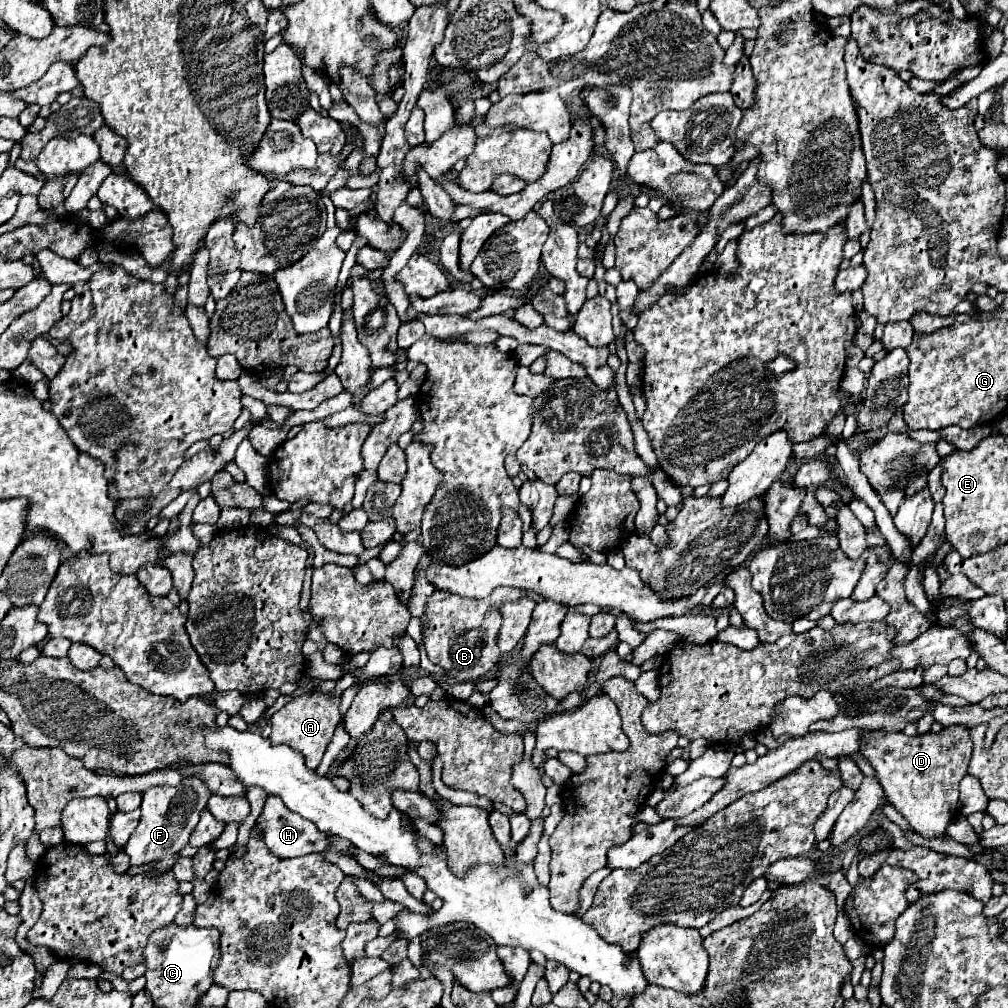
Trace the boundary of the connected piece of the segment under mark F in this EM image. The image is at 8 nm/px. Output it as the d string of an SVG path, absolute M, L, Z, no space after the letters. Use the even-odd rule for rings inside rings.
M183 776L179 788L173 788L173 786L149 788L143 794L139 826L135 828L135 834L125 844L125 854L131 858L131 866L145 864L149 860L159 860L151 872L153 874L167 872L167 868L175 864L177 852L187 844L195 824L199 822L201 810L207 806L209 796L211 792L209 788L205 788L205 782L201 782L199 778L189 778L189 776Z

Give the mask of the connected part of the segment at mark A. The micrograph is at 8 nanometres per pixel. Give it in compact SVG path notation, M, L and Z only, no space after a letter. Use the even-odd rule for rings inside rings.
M311 690L309 694L303 694L299 698L295 698L293 702L289 702L283 710L275 712L271 716L271 726L273 726L273 734L271 734L271 742L273 744L287 744L293 750L301 752L305 756L305 762L309 768L317 768L331 738L333 732L341 720L341 712L339 712L339 704L341 704L341 696L333 694L333 692L321 692L321 690Z

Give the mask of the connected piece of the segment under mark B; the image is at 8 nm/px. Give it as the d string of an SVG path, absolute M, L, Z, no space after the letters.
M497 588L493 590L491 596L477 600L477 598L463 598L457 594L449 594L443 590L437 590L429 602L427 602L427 612L421 618L421 628L423 628L423 644L427 650L427 656L433 664L437 664L439 668L445 670L447 678L451 678L453 682L477 682L481 676L485 676L499 660L499 646L497 646L497 632L501 626L501 618L499 618L499 606L505 602L513 602L519 600L523 594L523 590L517 588Z

